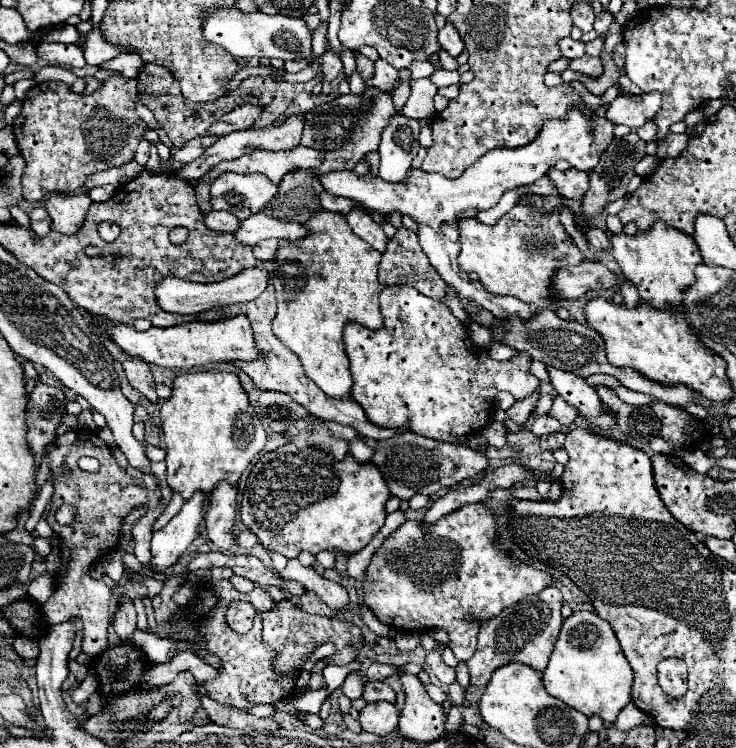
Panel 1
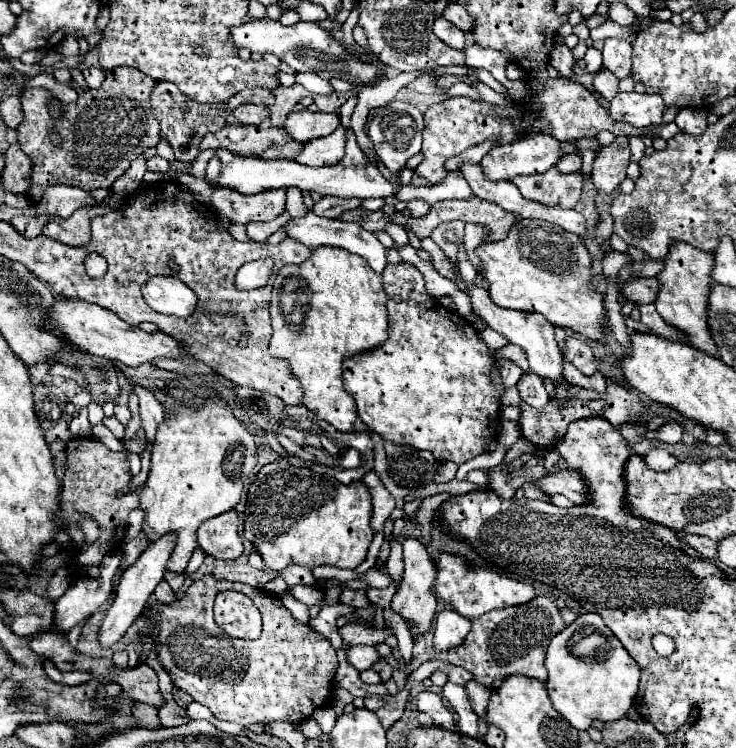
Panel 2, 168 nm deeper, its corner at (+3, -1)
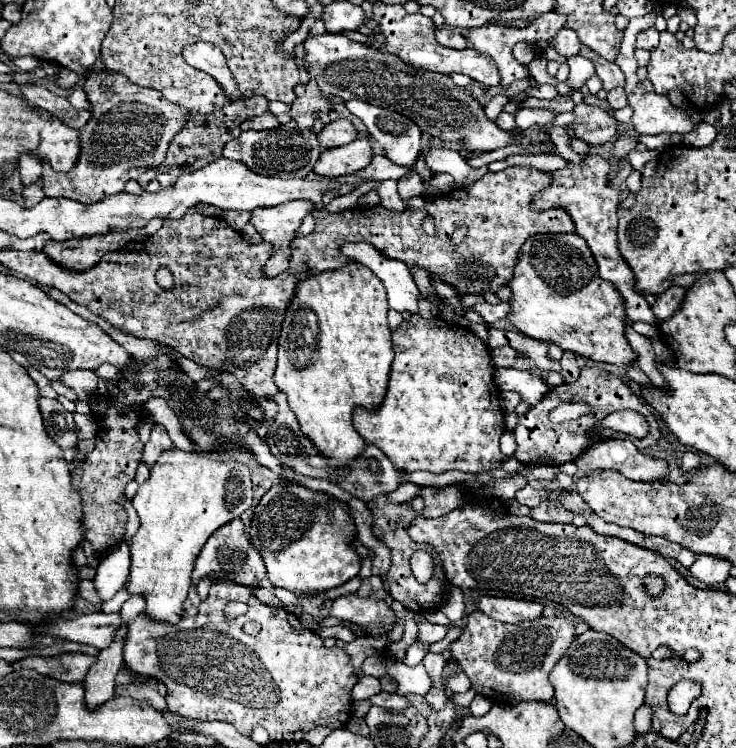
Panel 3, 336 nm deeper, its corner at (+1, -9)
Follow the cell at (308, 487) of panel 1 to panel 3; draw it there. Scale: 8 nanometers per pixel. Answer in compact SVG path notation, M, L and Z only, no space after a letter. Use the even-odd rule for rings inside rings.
M277 483L273 485L255 507L251 523L251 545L259 549L271 585L285 587L289 591L325 591L353 579L361 569L361 557L355 553L355 523L349 515L349 505L337 501L325 491L313 491L297 483Z

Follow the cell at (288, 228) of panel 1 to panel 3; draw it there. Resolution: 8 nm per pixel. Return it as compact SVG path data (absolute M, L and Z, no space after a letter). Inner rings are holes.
M347 243L339 251L345 257L351 257L353 261L363 263L381 279L381 283L385 285L391 309L417 313L419 289L405 263L395 261L391 257L383 257L383 253L379 253L373 245L367 245L367 243Z

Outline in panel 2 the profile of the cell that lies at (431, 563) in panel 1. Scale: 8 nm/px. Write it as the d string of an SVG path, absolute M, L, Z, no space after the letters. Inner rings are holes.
M447 553L437 555L437 579L435 579L433 591L439 599L439 605L449 607L465 617L479 617L493 609L523 605L535 597L535 589L531 585L501 577L487 569L467 569L461 557L447 555Z

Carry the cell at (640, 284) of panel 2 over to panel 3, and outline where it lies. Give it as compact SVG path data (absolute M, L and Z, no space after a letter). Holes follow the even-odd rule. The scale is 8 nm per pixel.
M669 287L667 291L659 293L655 303L651 305L655 317L659 317L659 321L663 319L669 319L671 313L679 307L679 303L683 301L683 295L685 295L685 289L683 287Z

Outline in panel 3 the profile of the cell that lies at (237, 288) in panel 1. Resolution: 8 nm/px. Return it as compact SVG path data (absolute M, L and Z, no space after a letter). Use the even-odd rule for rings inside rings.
M287 201L275 207L259 207L251 212L251 225L255 225L263 241L273 243L275 252L263 267L263 277L272 278L287 269L289 243L295 237L303 217L313 211L309 201Z

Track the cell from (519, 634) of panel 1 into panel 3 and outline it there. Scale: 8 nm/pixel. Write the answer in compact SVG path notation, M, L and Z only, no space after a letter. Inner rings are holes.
M473 611L457 641L451 643L451 659L465 671L479 695L493 703L553 701L547 679L555 663L575 639L575 627L563 617L537 617L517 625L499 623L481 611Z

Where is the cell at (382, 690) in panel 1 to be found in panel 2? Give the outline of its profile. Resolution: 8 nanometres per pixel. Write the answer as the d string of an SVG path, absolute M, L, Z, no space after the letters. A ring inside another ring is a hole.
M369 695L369 697L365 697L365 709L377 713L377 717L385 729L391 729L391 725L395 721L399 721L403 715L395 695Z

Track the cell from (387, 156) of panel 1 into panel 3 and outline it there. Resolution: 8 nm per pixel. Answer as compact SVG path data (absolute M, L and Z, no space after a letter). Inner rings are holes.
M359 99L347 101L347 109L357 115L369 135L383 145L385 157L401 167L413 167L421 151L421 129L405 115L381 107L373 107Z

